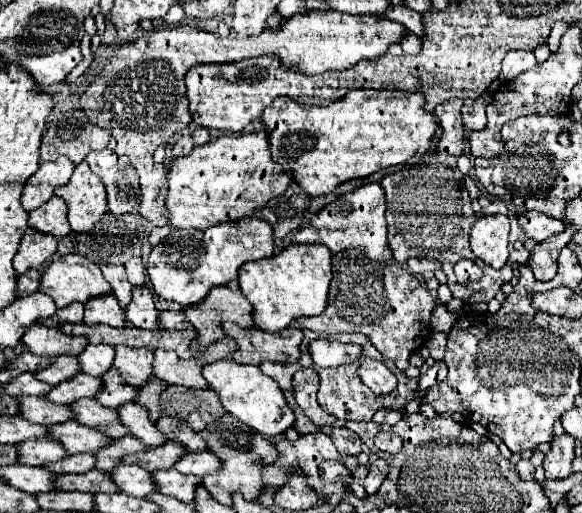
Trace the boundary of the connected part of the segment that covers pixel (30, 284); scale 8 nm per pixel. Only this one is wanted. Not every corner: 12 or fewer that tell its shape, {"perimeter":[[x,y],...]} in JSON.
{"perimeter":[[40,272],[18,276],[18,296],[28,296],[40,286]]}

